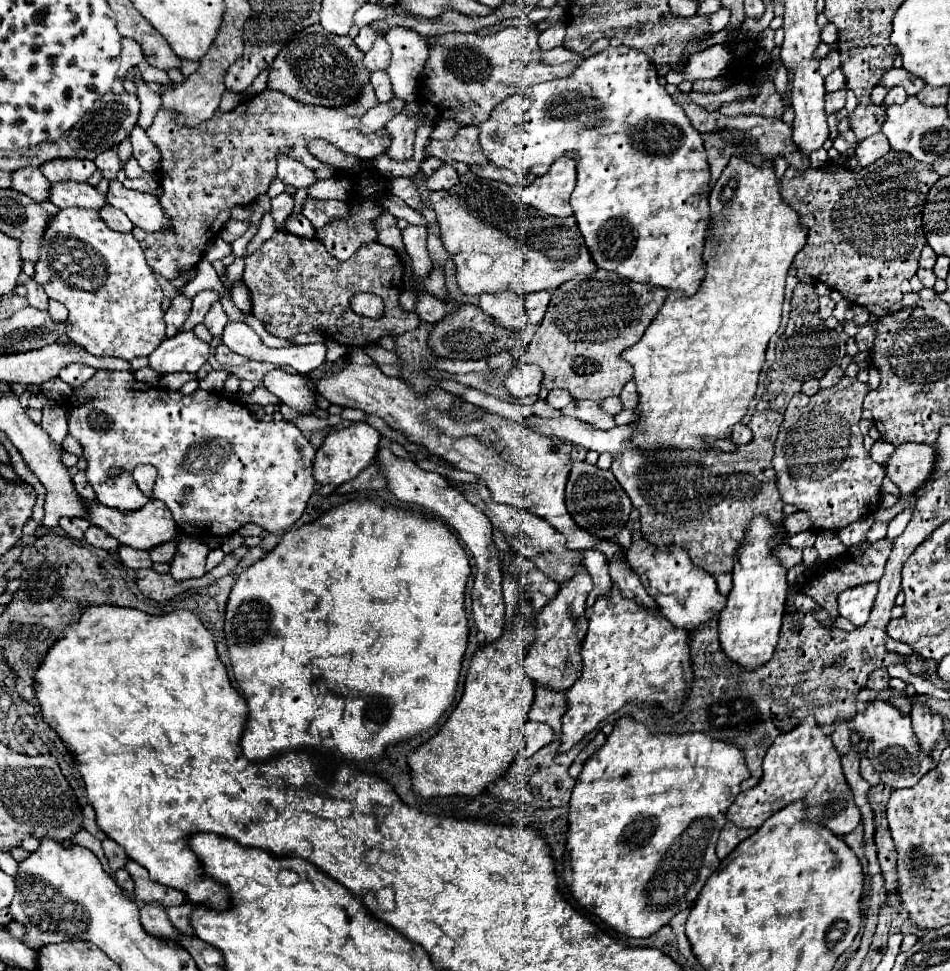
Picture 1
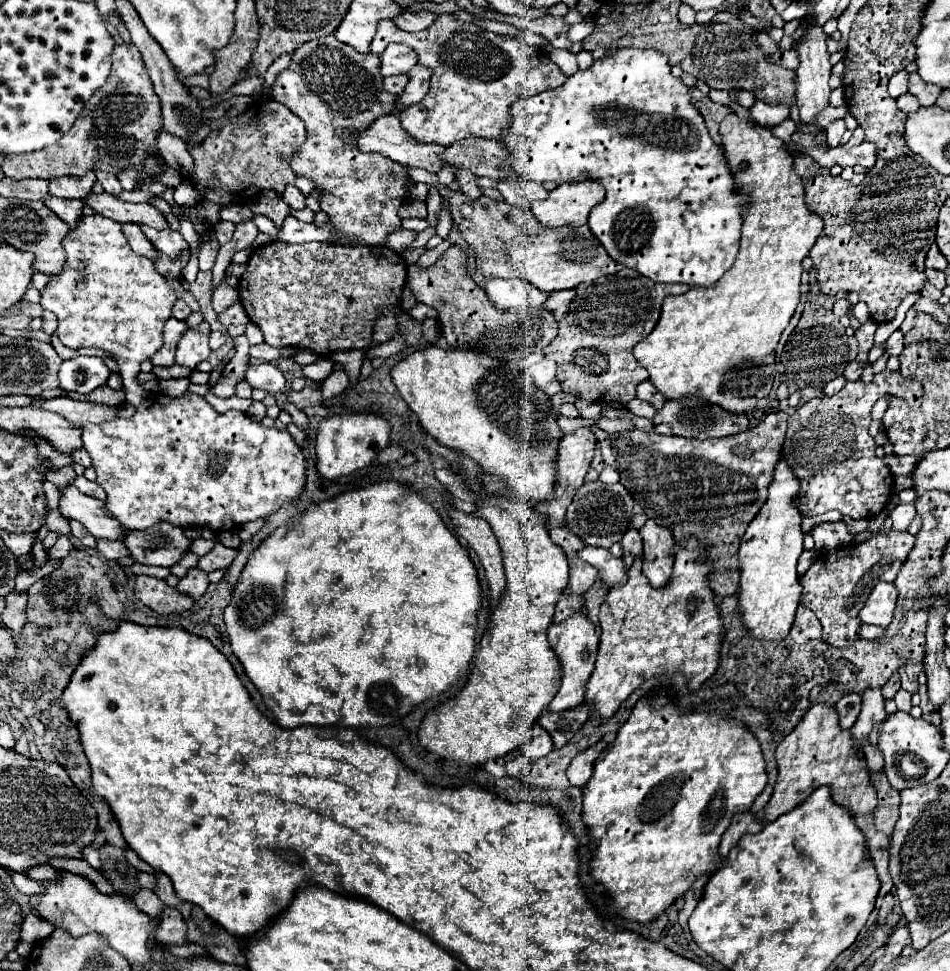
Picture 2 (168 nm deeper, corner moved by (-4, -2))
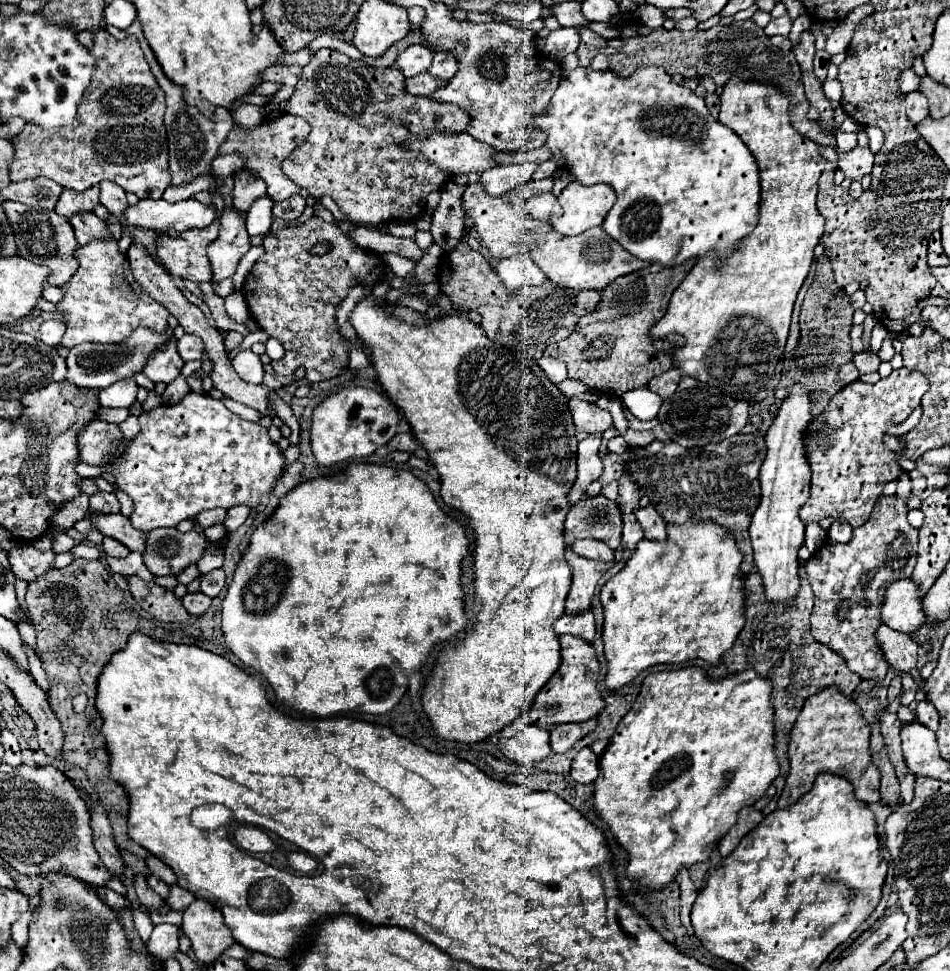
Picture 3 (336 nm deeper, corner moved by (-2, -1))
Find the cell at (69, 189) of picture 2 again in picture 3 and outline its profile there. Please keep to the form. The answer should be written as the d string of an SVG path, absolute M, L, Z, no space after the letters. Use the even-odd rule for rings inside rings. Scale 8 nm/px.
M91 186L85 192L75 192L75 190L65 188L55 206L55 212L71 218L73 214L93 212L97 206L99 206L99 186Z

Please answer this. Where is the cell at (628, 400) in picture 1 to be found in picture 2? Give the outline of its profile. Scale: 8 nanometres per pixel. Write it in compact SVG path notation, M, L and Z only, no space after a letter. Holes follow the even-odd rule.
M643 381L637 385L637 399L647 401L649 405L653 405L657 411L665 405L665 397L651 385L651 381Z

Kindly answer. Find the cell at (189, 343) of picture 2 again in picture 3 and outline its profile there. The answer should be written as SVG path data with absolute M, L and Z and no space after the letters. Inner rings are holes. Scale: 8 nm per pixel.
M185 334L181 340L177 340L177 350L185 362L199 360L203 356L203 340L199 336Z

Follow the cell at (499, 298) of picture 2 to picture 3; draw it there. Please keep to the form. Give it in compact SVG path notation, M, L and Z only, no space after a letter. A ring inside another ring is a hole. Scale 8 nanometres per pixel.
M515 254L511 258L501 258L495 272L511 290L519 290L525 286L541 286L547 282L547 276L531 260L531 254Z

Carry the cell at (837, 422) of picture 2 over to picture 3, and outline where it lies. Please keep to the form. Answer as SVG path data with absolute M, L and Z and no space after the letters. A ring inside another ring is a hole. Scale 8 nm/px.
M899 368L887 378L881 378L877 384L855 380L835 394L827 412L809 424L807 456L813 480L809 500L801 508L801 520L805 524L819 522L825 516L849 520L853 528L867 522L883 486L905 472L897 462L897 454L883 444L887 424L891 418L895 418L895 426L905 422L921 404L927 390L927 378L921 372Z

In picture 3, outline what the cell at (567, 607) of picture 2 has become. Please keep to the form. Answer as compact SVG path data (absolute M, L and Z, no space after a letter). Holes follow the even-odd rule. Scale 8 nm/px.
M583 612L583 614L577 614L577 616L563 614L553 624L553 630L555 630L557 636L571 634L571 636L579 636L585 642L593 644L593 640L595 640L595 620L593 620L593 612Z

